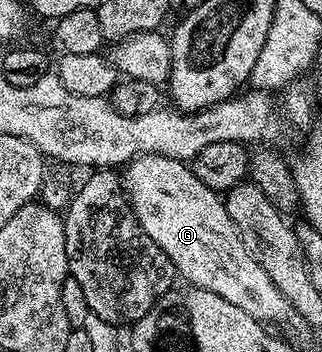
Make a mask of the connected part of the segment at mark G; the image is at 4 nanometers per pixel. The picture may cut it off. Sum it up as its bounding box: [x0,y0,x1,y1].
[123,155,298,326]

